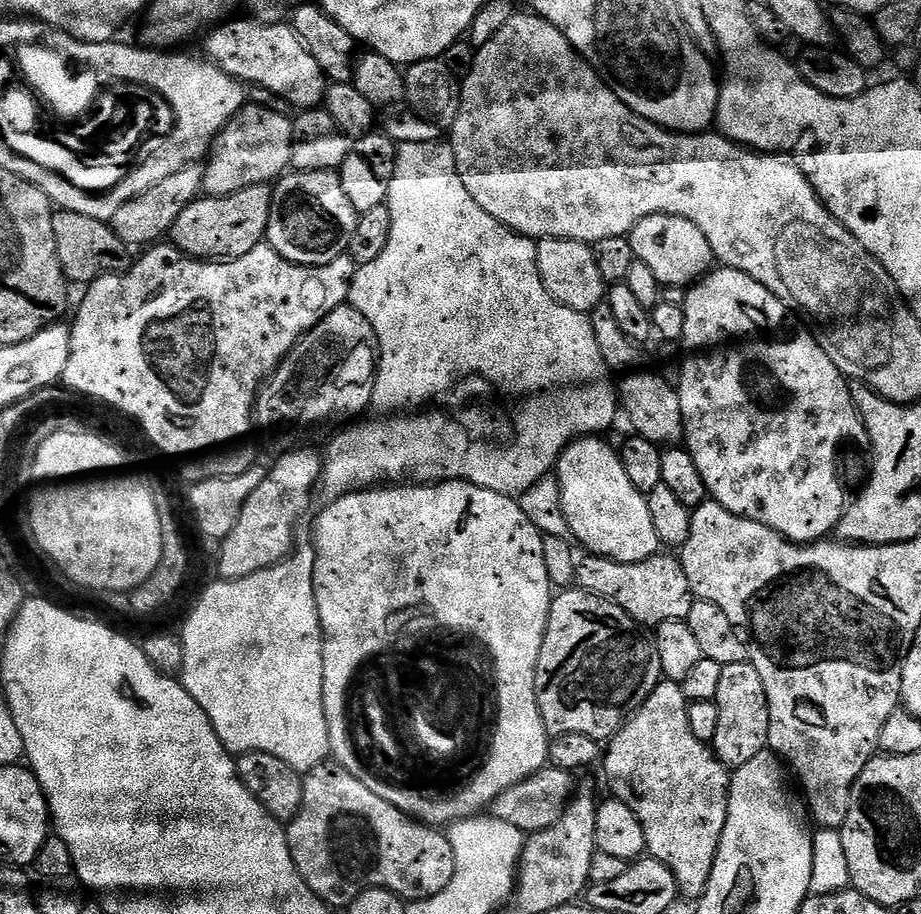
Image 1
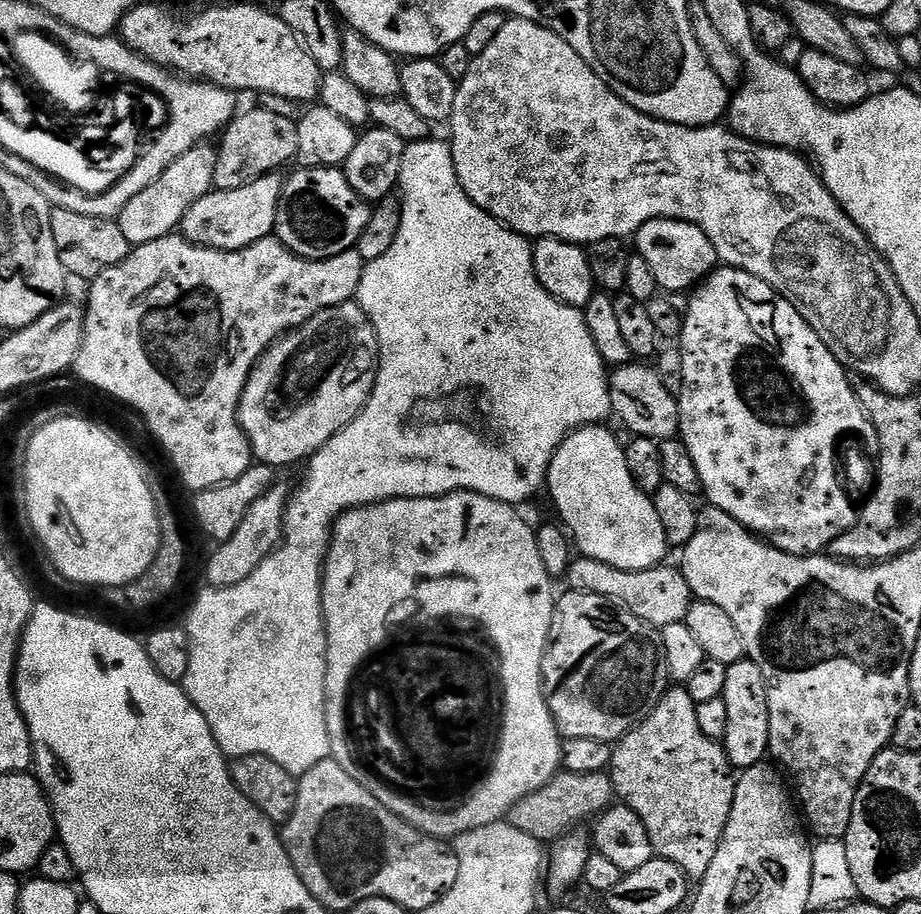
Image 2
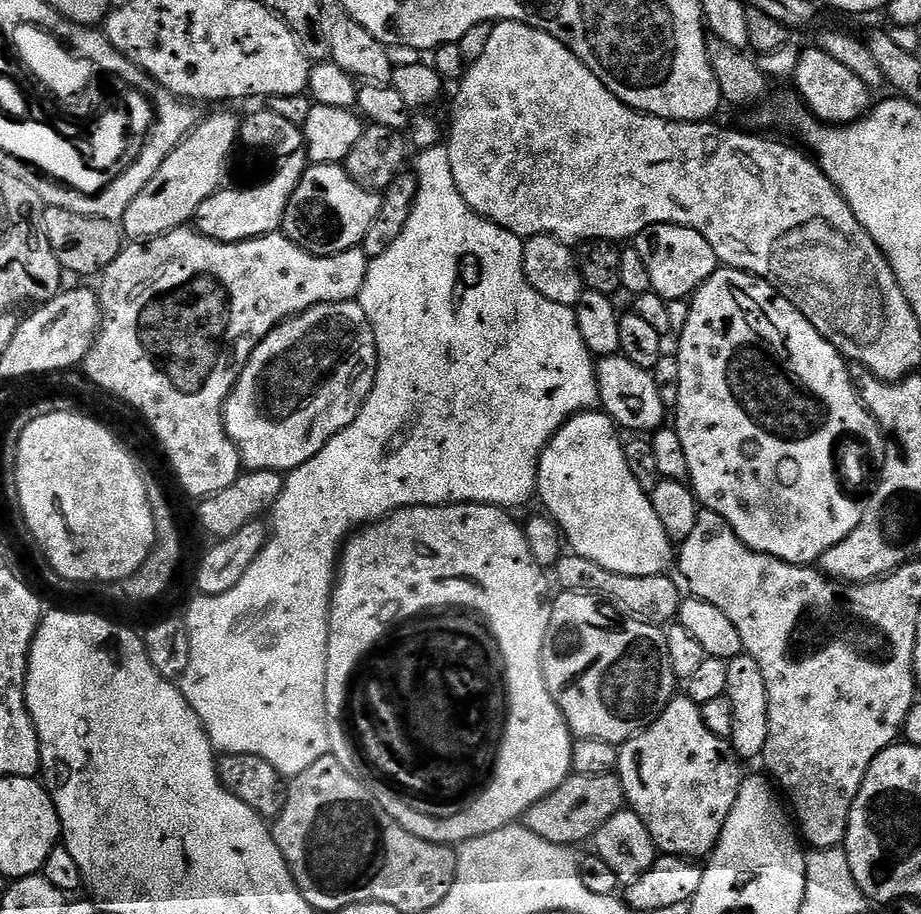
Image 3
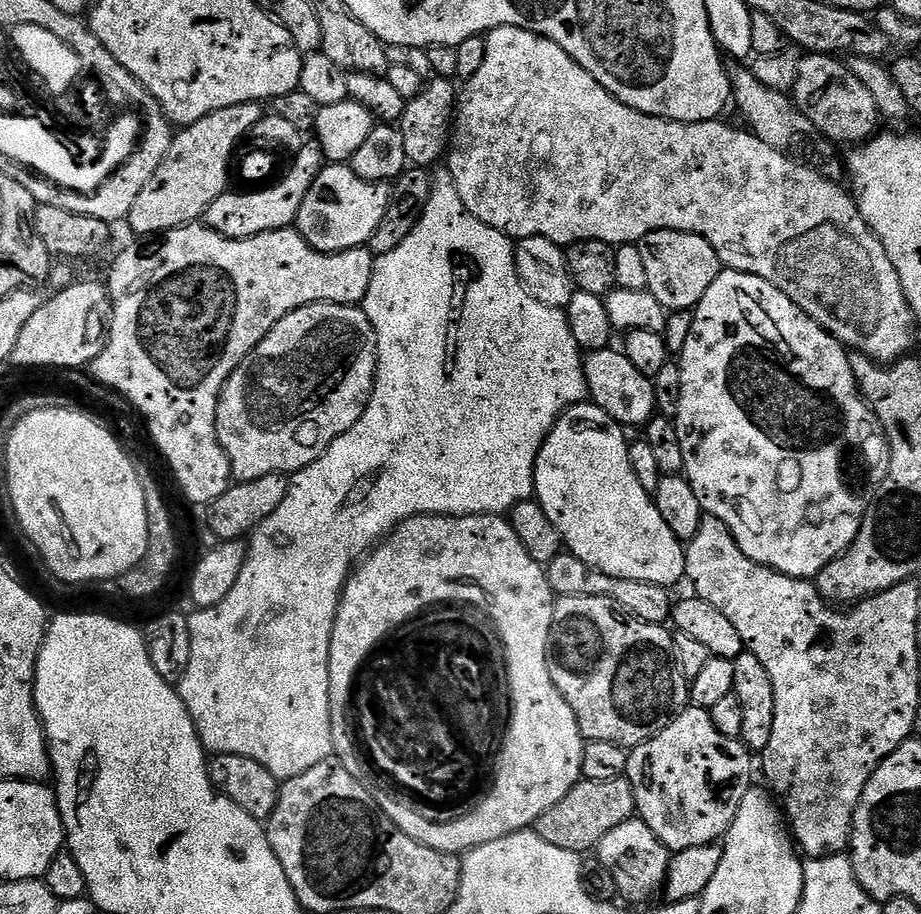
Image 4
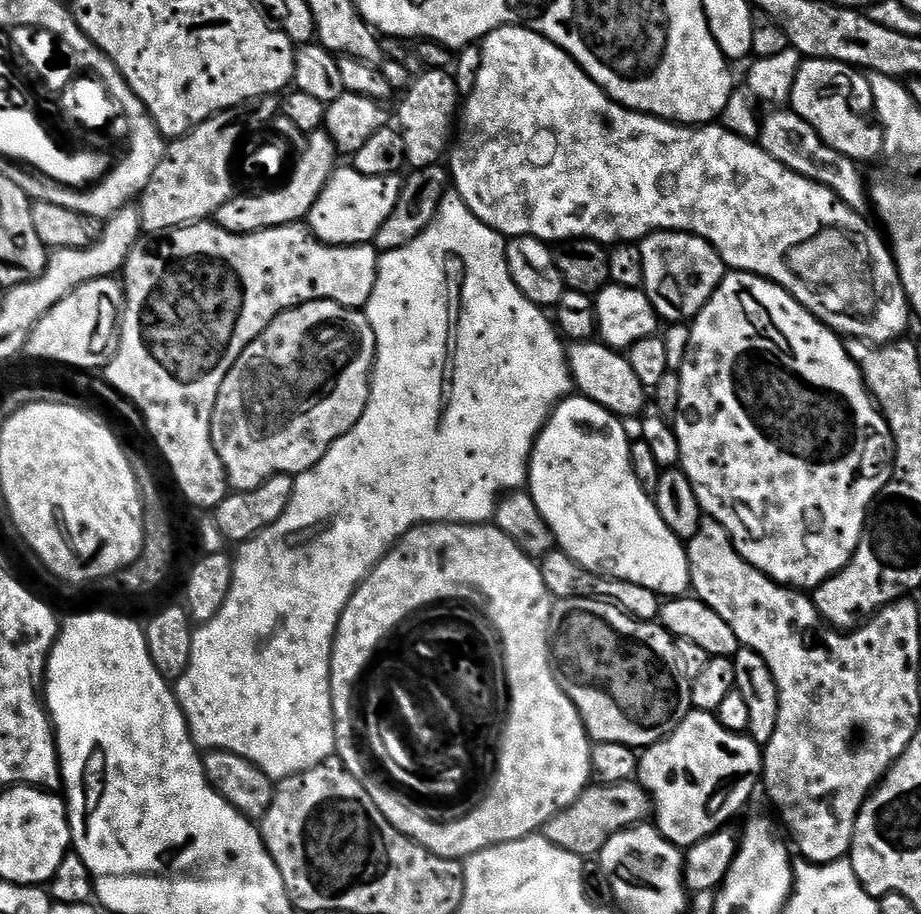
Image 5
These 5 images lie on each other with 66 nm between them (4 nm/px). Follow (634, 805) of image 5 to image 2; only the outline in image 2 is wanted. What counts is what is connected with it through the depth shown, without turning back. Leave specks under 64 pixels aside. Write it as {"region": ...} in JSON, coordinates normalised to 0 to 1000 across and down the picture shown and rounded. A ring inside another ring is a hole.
{"region":[[[611,842],[604,846],[603,851],[593,856],[580,869],[571,869],[557,882],[554,900],[567,912],[575,912],[587,921],[611,919],[618,910],[629,907],[633,897],[642,898],[650,894],[659,884],[666,883],[667,863],[664,850],[660,845],[649,847],[623,847]]]}

